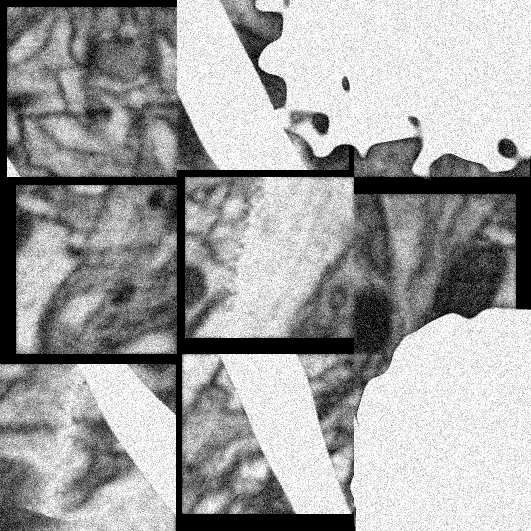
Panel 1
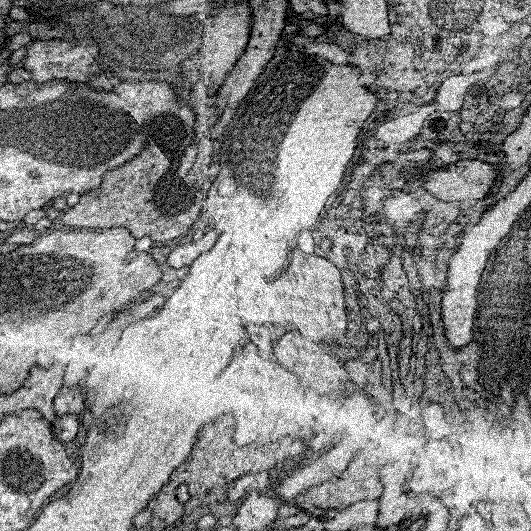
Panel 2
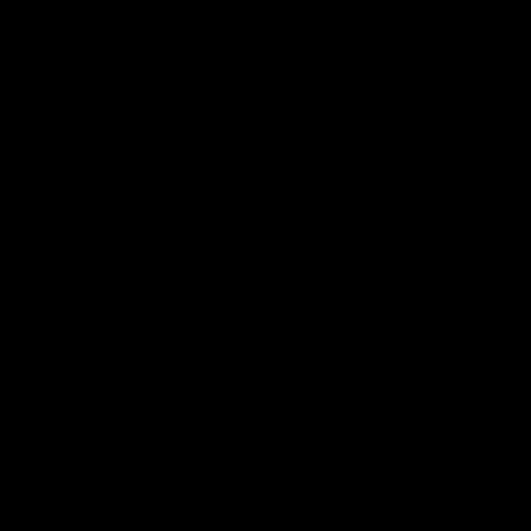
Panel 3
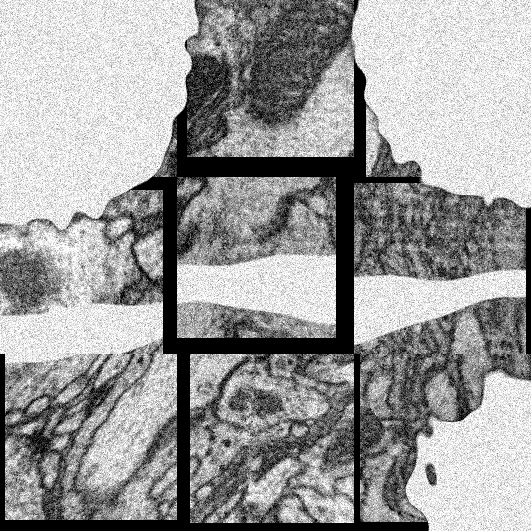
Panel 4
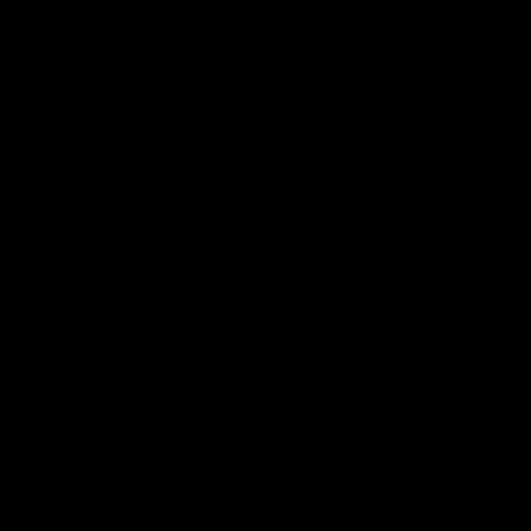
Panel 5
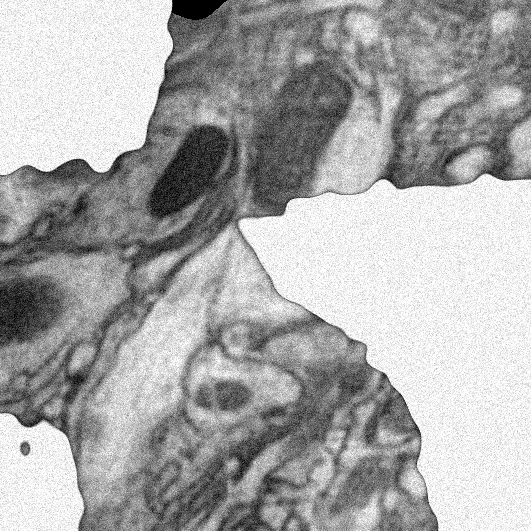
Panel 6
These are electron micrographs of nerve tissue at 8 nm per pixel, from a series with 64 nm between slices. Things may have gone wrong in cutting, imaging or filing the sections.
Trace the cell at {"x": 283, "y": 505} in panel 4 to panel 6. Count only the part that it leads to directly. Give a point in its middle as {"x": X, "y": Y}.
{"x": 272, "y": 509}

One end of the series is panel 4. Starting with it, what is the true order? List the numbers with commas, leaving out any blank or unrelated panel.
4, 6, 2, 1

